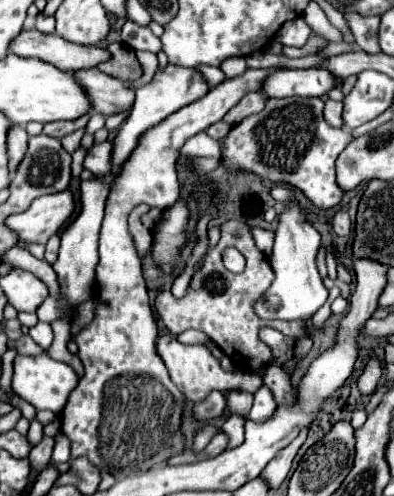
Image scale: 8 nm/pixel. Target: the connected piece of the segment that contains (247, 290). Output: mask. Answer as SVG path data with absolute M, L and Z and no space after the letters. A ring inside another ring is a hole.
M228 221L222 225L220 241L216 243L216 247L212 247L204 255L202 267L192 275L186 295L182 299L176 299L170 291L160 291L154 301L154 307L158 309L160 319L170 329L172 335L180 335L186 329L198 329L198 331L206 333L226 355L230 355L236 365L242 367L242 365L250 365L252 361L256 361L256 367L266 367L270 363L272 355L270 355L270 347L258 339L260 327L274 327L280 333L298 337L298 339L304 337L304 323L264 321L254 315L252 303L254 303L254 299L258 299L258 295L262 295L262 291L266 291L266 287L270 287L272 279L274 279L274 271L272 271L268 259L264 257L264 253L254 249L246 223ZM228 245L238 245L240 253L246 257L246 269L242 273L230 273L222 265L220 255Z

